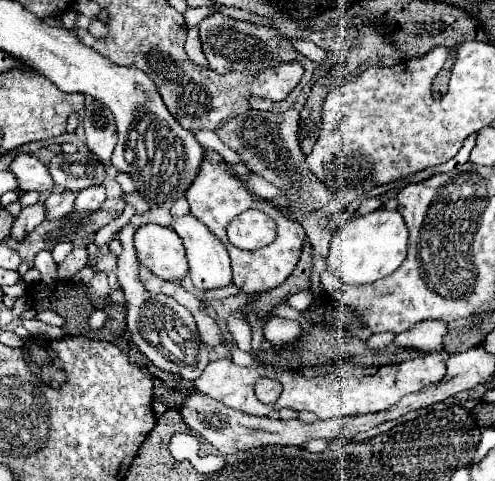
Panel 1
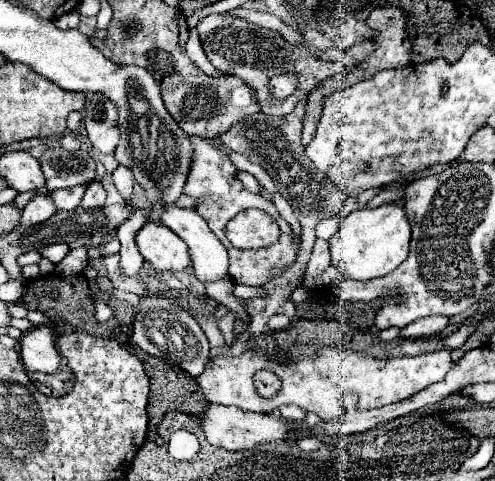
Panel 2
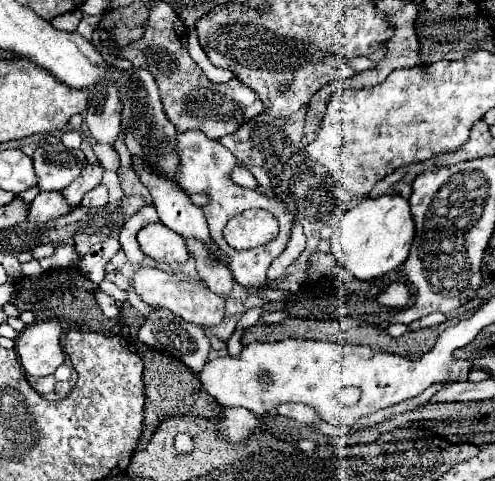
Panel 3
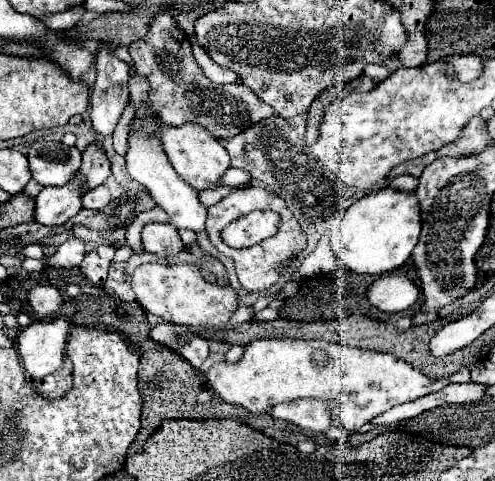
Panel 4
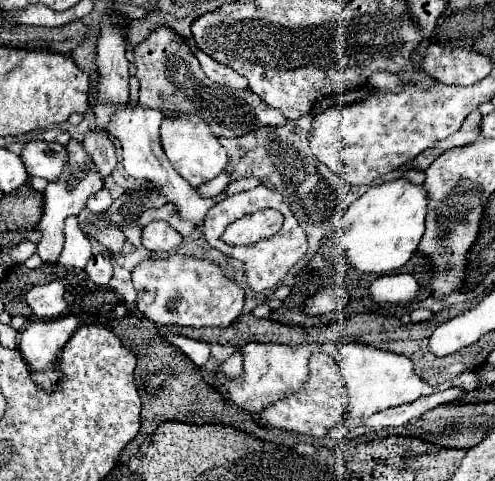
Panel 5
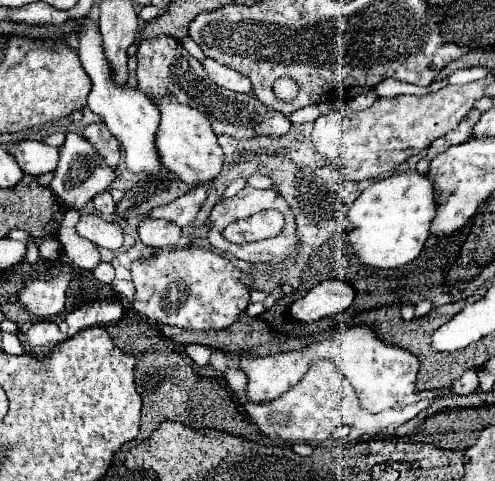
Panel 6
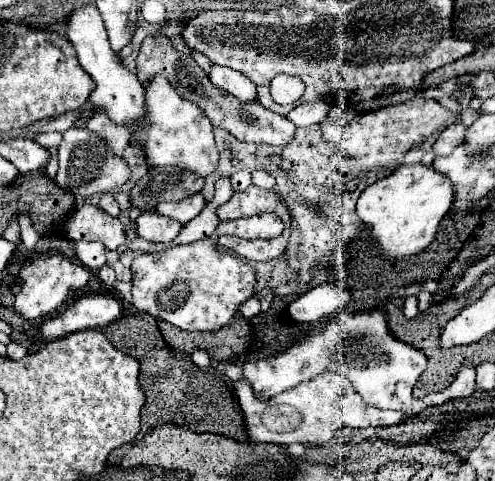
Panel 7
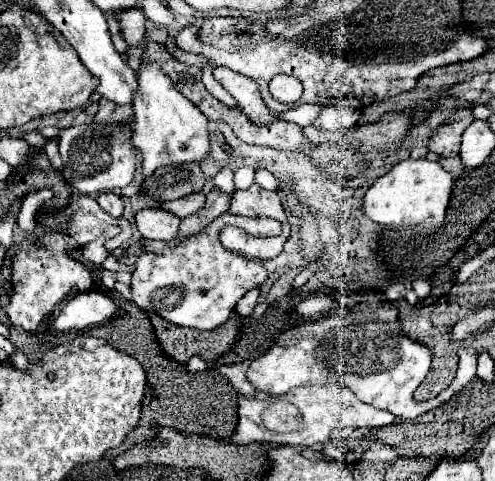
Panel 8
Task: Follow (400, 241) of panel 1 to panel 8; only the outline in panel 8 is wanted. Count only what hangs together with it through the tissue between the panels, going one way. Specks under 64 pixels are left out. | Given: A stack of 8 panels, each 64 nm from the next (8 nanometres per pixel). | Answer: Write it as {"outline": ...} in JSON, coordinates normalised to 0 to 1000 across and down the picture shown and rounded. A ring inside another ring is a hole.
{"outline":[[[861,328],[812,333],[747,387],[735,407],[735,445],[780,474],[800,474],[808,486],[865,491],[897,462],[909,399],[913,362],[901,358],[889,337],[869,337]]]}

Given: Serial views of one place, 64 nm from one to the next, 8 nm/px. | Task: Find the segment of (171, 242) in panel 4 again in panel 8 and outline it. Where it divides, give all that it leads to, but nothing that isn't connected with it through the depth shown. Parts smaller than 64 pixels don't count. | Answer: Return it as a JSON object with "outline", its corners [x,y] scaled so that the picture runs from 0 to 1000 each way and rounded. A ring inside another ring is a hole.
{"outline":[[[323,428],[287,432],[275,445],[275,470],[295,499],[343,499],[360,482],[364,453],[356,453],[347,441],[331,441]]]}

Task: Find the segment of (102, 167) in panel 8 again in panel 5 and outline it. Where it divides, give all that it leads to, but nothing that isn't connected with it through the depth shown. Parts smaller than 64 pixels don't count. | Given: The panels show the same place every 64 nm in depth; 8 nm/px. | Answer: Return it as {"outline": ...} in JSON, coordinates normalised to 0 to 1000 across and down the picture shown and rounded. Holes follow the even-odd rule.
{"outline":[[[141,287],[141,295],[133,299],[133,312],[137,312],[137,341],[133,341],[125,366],[117,374],[101,378],[89,395],[89,445],[77,466],[85,495],[75,507],[75,528],[91,549],[109,549],[125,524],[125,507],[129,507],[125,474],[129,474],[133,449],[162,445],[162,437],[174,428],[174,416],[186,403],[194,403],[202,391],[210,391],[210,370],[198,362],[186,333],[178,333],[178,320],[170,316],[166,295],[158,295],[154,287]]]}

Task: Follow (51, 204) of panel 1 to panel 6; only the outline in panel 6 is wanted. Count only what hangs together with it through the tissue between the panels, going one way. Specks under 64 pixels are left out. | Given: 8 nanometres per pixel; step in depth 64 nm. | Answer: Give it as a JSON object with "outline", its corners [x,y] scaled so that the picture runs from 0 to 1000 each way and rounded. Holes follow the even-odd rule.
{"outline":[[[210,254],[178,258],[170,266],[170,283],[178,295],[186,295],[194,304],[198,320],[206,320],[218,341],[226,341],[226,345],[238,341],[246,299],[242,299],[242,291],[234,291],[234,283],[218,270],[218,262]]]}

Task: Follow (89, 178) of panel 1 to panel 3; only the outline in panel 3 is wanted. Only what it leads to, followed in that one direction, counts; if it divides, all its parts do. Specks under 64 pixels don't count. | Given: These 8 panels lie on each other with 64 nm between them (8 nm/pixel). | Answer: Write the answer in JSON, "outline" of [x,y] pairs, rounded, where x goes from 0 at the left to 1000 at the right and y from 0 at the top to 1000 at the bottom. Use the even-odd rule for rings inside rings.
{"outline":[[[113,295],[101,304],[77,304],[69,312],[65,337],[77,370],[77,391],[101,399],[125,395],[145,374],[154,374],[154,366],[162,366],[162,349],[174,341],[174,324],[162,308],[141,312],[125,295]]]}

